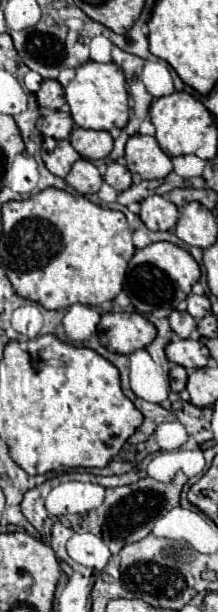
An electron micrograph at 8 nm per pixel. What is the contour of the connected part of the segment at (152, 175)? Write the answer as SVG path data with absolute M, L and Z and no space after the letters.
M132 135L126 143L126 165L142 179L164 179L172 171L170 157L160 149L156 137Z

